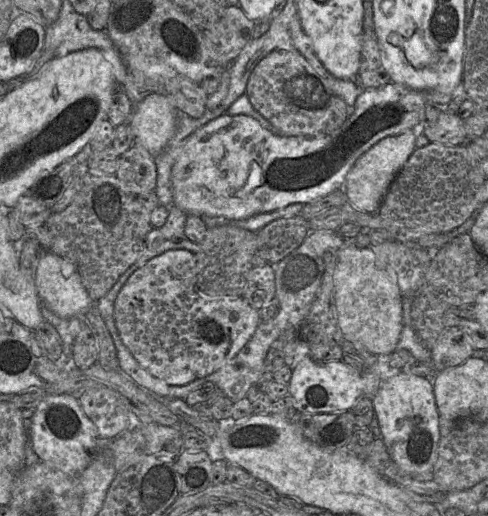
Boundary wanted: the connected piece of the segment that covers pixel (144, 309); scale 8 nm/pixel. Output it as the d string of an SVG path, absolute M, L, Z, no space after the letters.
M169 250L134 271L117 295L114 320L123 344L137 362L169 385L183 386L219 370L247 344L260 323L260 313L244 297L210 296L197 286L195 254Z

